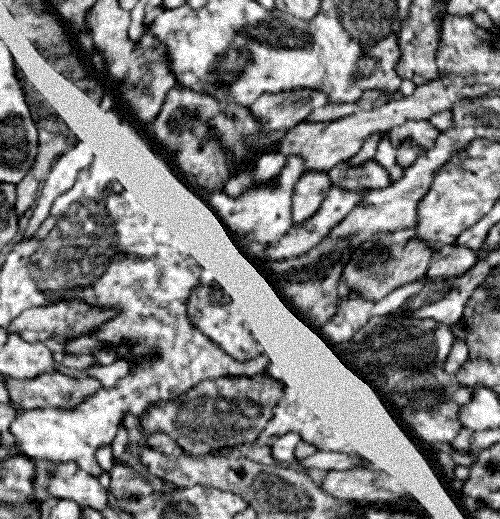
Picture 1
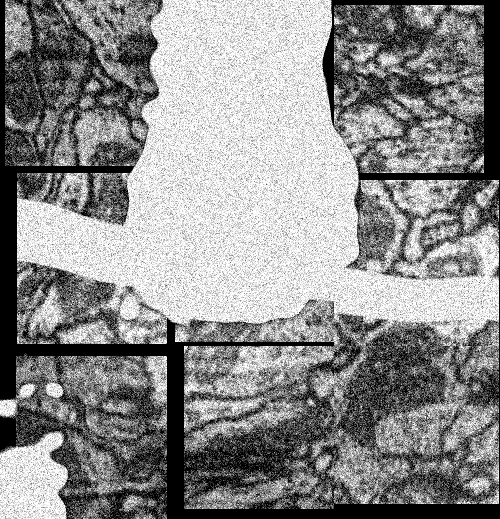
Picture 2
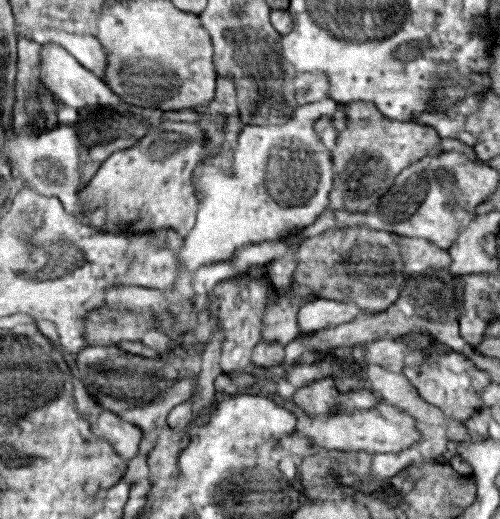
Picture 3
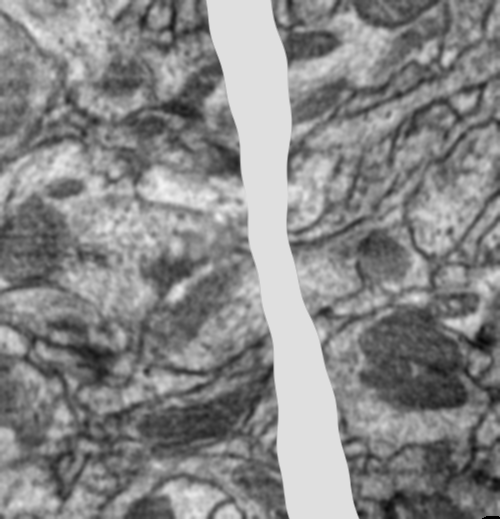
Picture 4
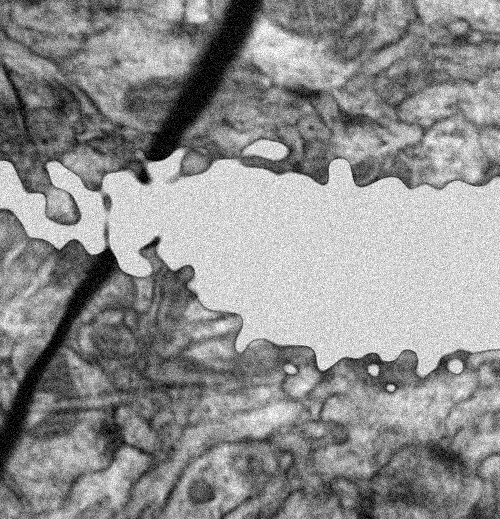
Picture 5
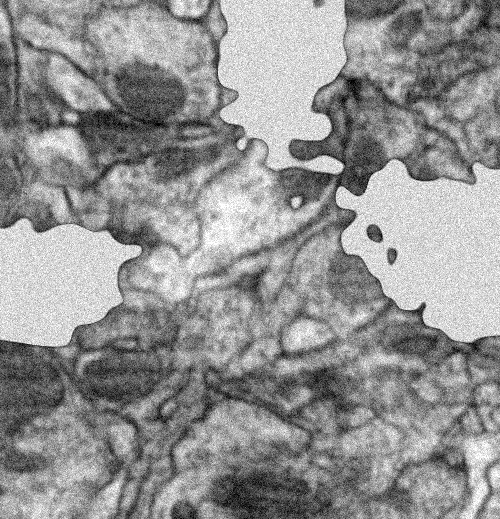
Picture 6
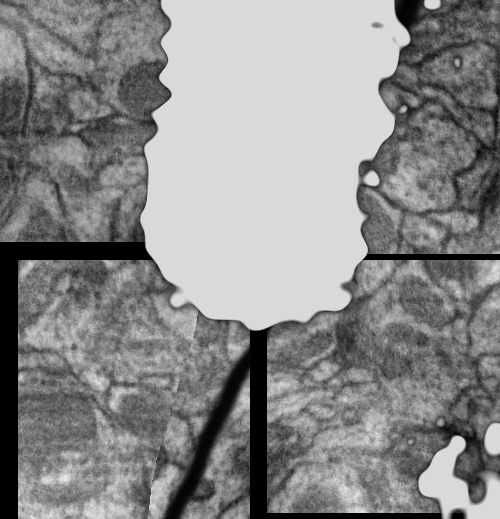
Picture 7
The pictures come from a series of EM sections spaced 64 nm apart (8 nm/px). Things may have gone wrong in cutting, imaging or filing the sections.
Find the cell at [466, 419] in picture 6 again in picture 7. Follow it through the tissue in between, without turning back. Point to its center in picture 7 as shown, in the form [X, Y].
[481, 404]

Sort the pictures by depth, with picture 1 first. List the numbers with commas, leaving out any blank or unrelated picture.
1, 4, 2, 5, 7, 6, 3

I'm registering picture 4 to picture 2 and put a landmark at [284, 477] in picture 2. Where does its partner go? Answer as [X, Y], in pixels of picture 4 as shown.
[223, 440]

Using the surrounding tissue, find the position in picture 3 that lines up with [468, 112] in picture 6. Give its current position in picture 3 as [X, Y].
[483, 124]

